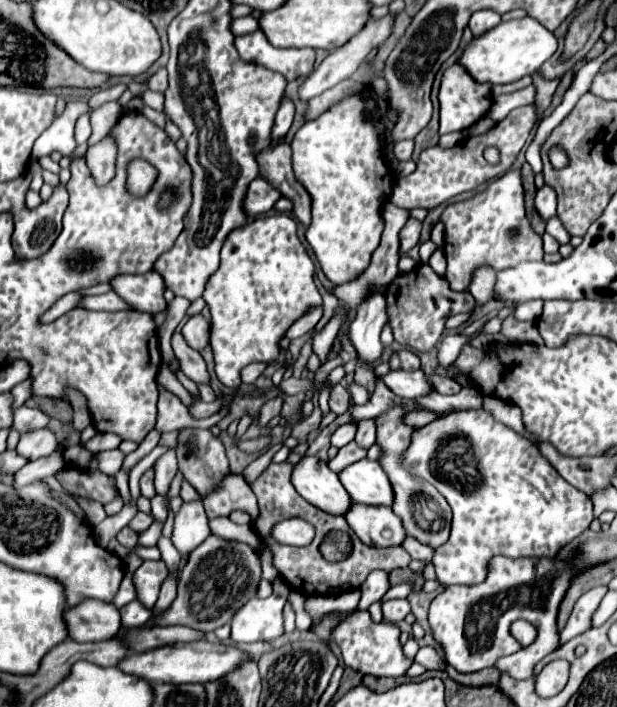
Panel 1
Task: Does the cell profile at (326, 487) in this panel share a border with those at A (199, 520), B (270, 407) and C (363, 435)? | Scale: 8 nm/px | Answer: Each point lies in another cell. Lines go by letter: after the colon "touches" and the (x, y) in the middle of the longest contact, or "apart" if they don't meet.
A: apart
B: apart
C: apart

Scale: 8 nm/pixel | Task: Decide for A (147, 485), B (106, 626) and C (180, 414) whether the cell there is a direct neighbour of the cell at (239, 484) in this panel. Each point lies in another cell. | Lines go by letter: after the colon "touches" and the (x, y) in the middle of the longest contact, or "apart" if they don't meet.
A: apart
B: apart
C: apart

